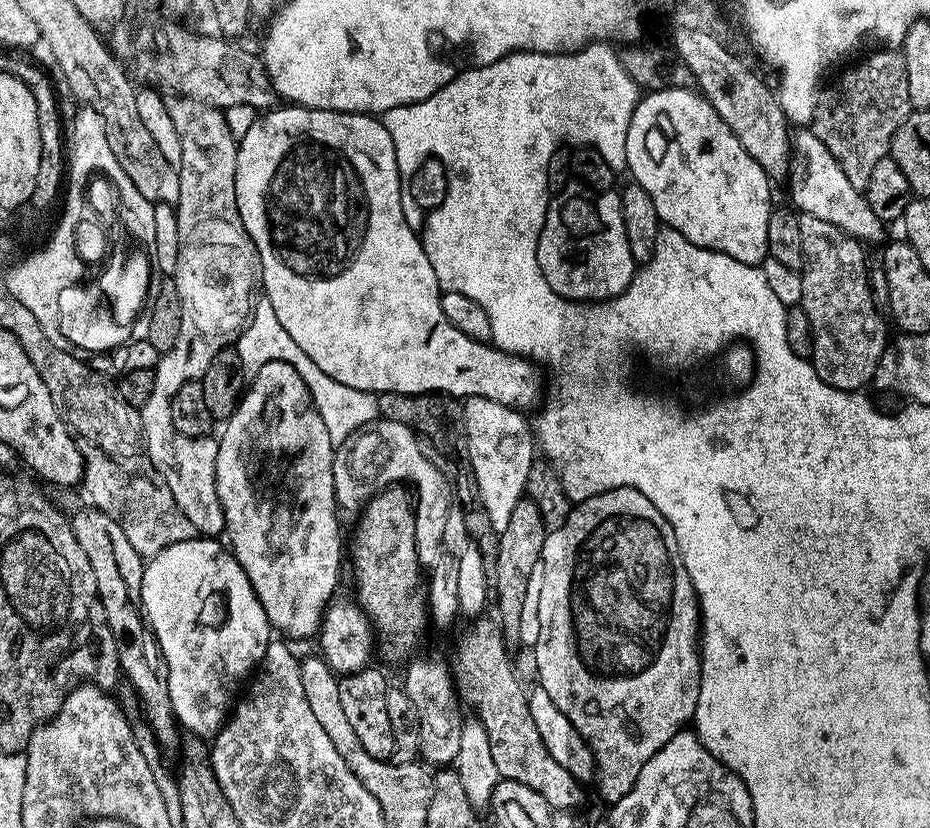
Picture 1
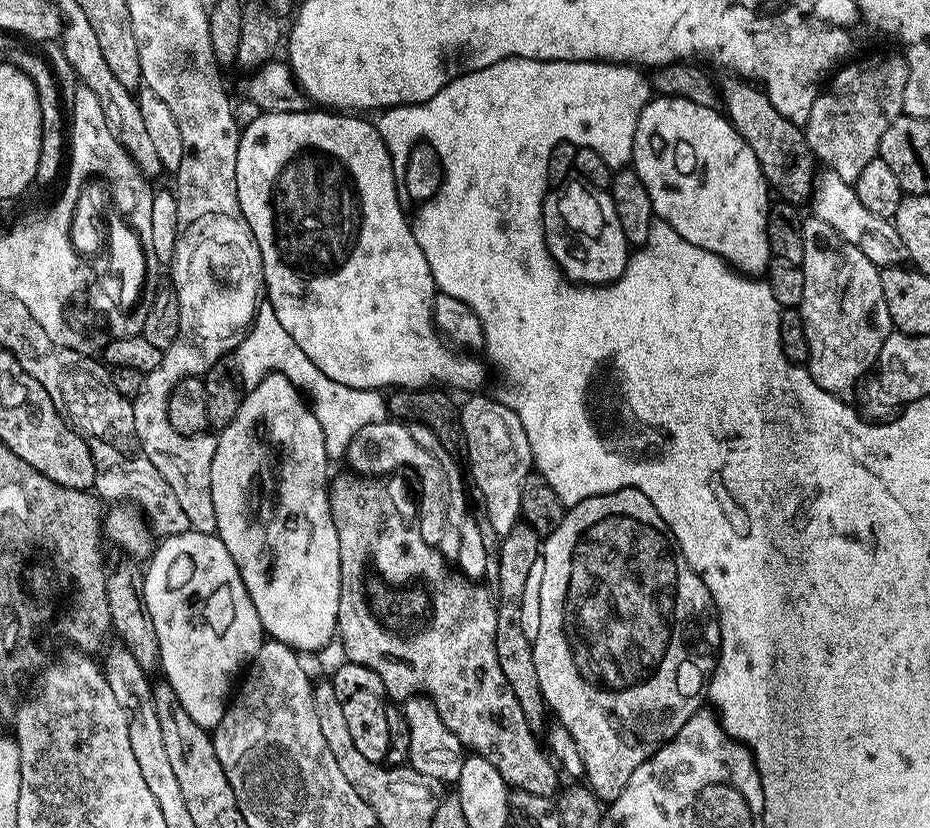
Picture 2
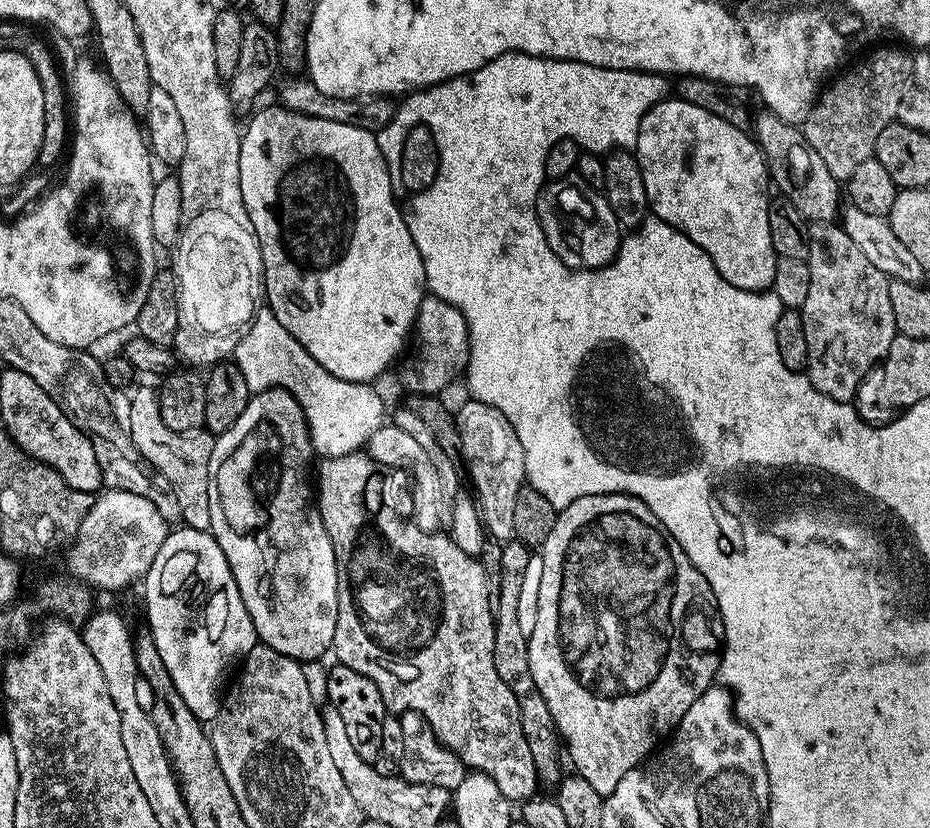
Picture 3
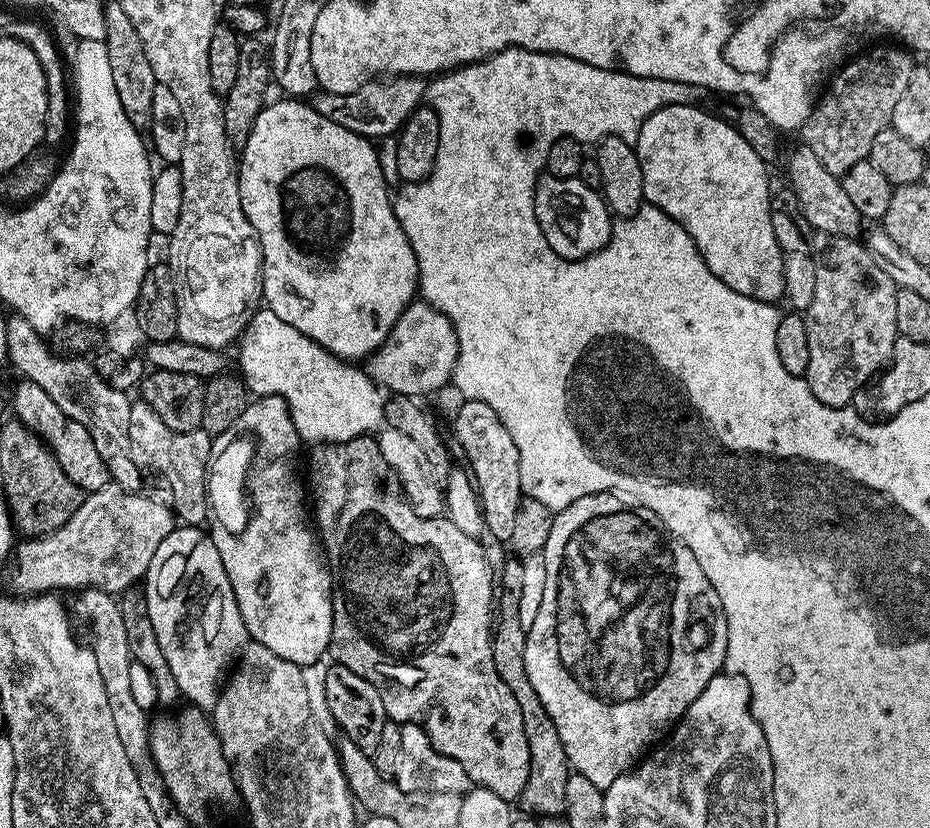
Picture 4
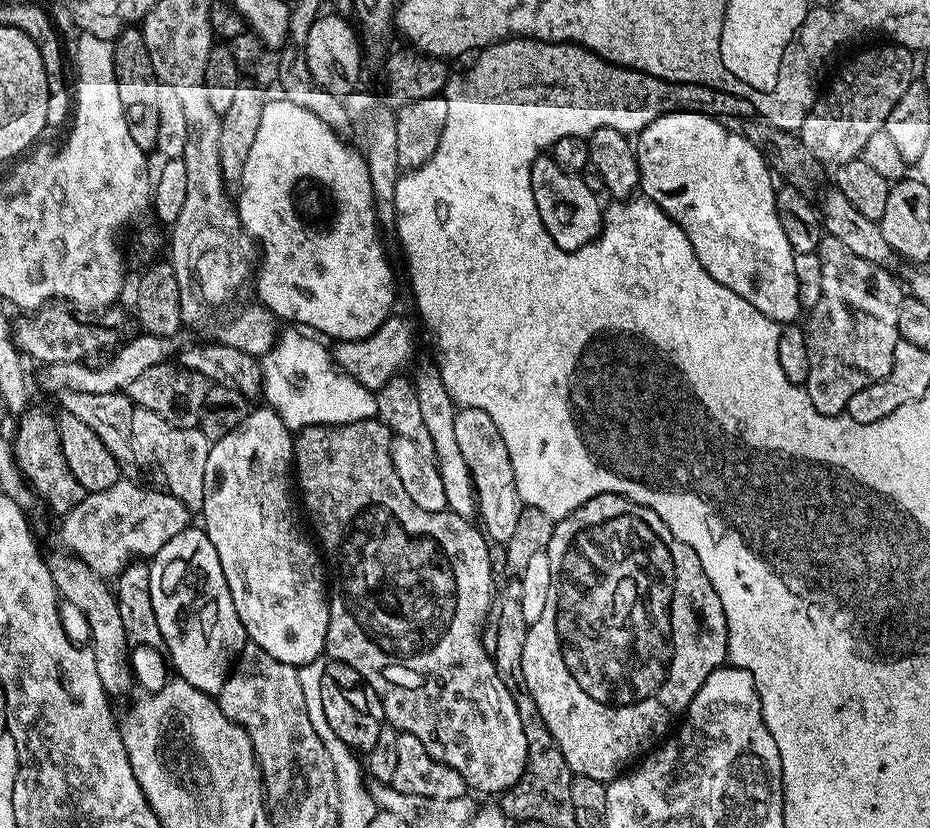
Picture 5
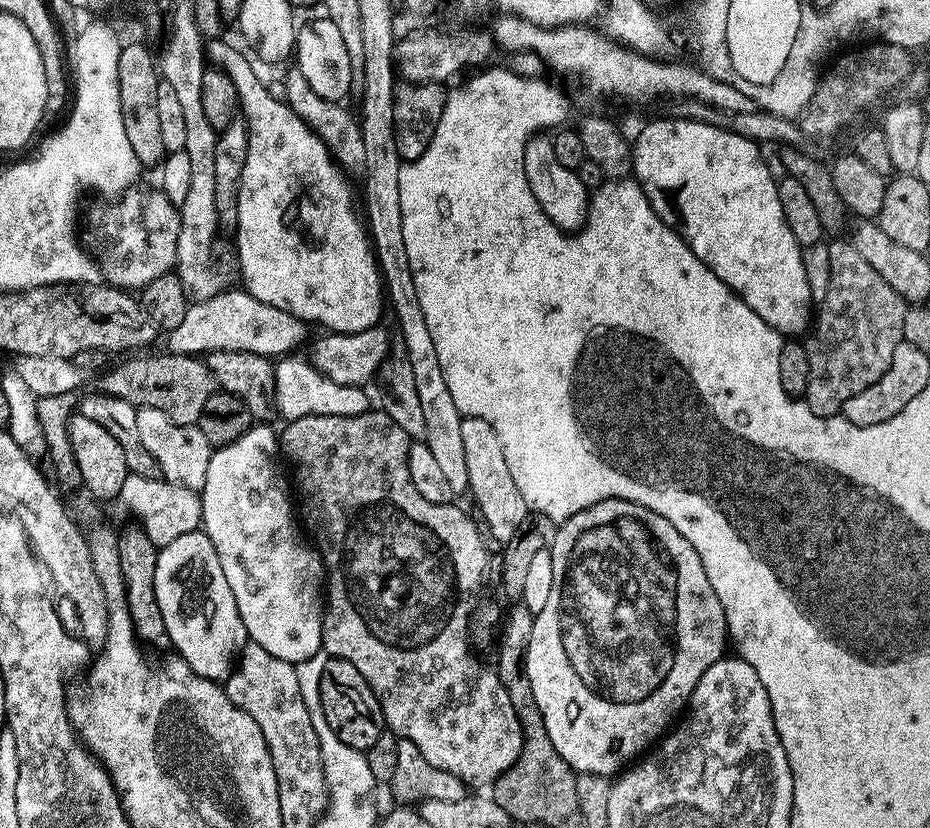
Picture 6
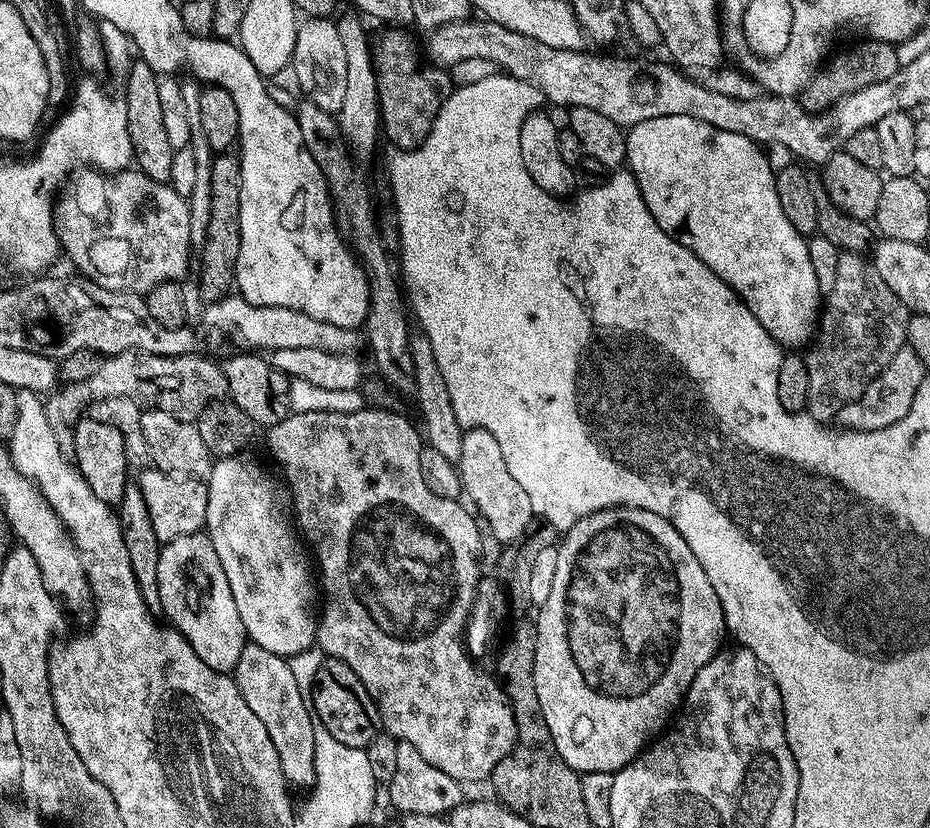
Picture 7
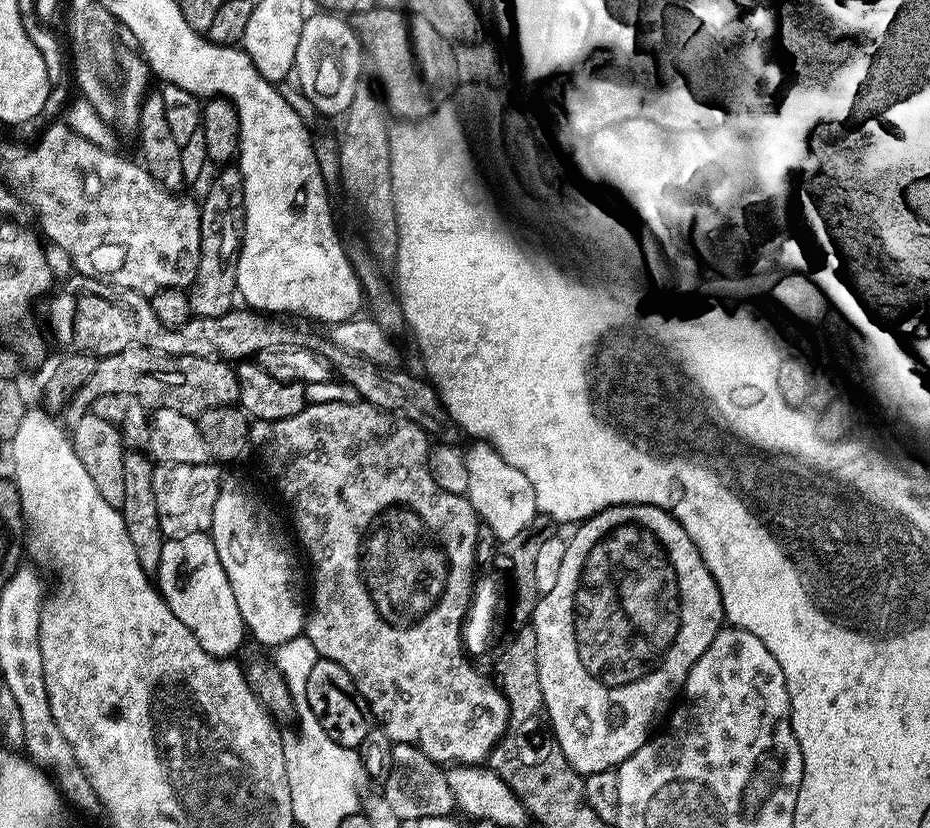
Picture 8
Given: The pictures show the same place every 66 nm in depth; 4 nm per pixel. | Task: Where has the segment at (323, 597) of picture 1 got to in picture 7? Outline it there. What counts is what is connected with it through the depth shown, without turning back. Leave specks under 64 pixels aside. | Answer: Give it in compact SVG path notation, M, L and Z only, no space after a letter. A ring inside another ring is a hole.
M226 456L211 465L206 476L209 500L206 502L204 528L207 536L212 539L214 550L218 550L218 562L222 562L222 570L226 570L226 582L230 582L230 594L234 594L234 606L238 606L238 615L242 618L247 639L262 646L262 650L270 650L270 654L291 658L302 650L313 647L318 608L312 603L315 600L317 603L318 600L318 584L314 579L309 553L289 513L288 516L284 513L284 508L272 489L271 478L258 465L244 459L240 456Z

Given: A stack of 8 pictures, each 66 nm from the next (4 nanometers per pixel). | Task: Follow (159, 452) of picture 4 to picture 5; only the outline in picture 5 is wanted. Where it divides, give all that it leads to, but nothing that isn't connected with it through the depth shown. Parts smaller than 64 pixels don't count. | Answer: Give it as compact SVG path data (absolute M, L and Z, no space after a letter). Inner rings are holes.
M133 407L132 417L130 418L130 441L131 447L137 448L144 456L149 456L154 463L160 467L160 472L164 475L163 487L171 493L174 498L180 499L192 514L199 513L204 507L204 483L206 482L206 458L210 441L206 438L206 434L200 432L196 426L177 426L166 422L166 418L162 418L158 414L154 414L154 410L146 410L145 408Z

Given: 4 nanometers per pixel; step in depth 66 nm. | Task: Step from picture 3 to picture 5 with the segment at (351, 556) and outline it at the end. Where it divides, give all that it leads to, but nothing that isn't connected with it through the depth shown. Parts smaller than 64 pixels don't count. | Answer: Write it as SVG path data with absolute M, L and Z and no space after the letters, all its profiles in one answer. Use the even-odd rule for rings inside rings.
M377 418L350 422L349 424L319 424L309 428L301 428L295 433L292 442L292 459L294 461L294 480L298 485L298 496L304 499L304 508L312 519L312 528L316 531L315 539L320 539L319 547L322 556L330 565L330 599L328 602L328 629L324 651L328 660L337 660L346 666L354 666L358 674L374 690L376 697L382 702L384 719L396 729L397 733L414 734L422 746L438 762L450 766L450 770L458 770L473 793L496 792L503 794L513 788L522 778L526 766L526 730L522 726L522 718L518 718L518 706L514 706L514 698L510 690L506 690L506 682L498 678L496 663L492 661L489 649L480 641L480 627L488 616L488 607L494 604L494 588L492 592L492 556L488 553L489 541L485 533L472 520L464 520L450 511L431 512L422 510L410 502L410 494L402 486L402 478L394 470L392 461L393 432Z

